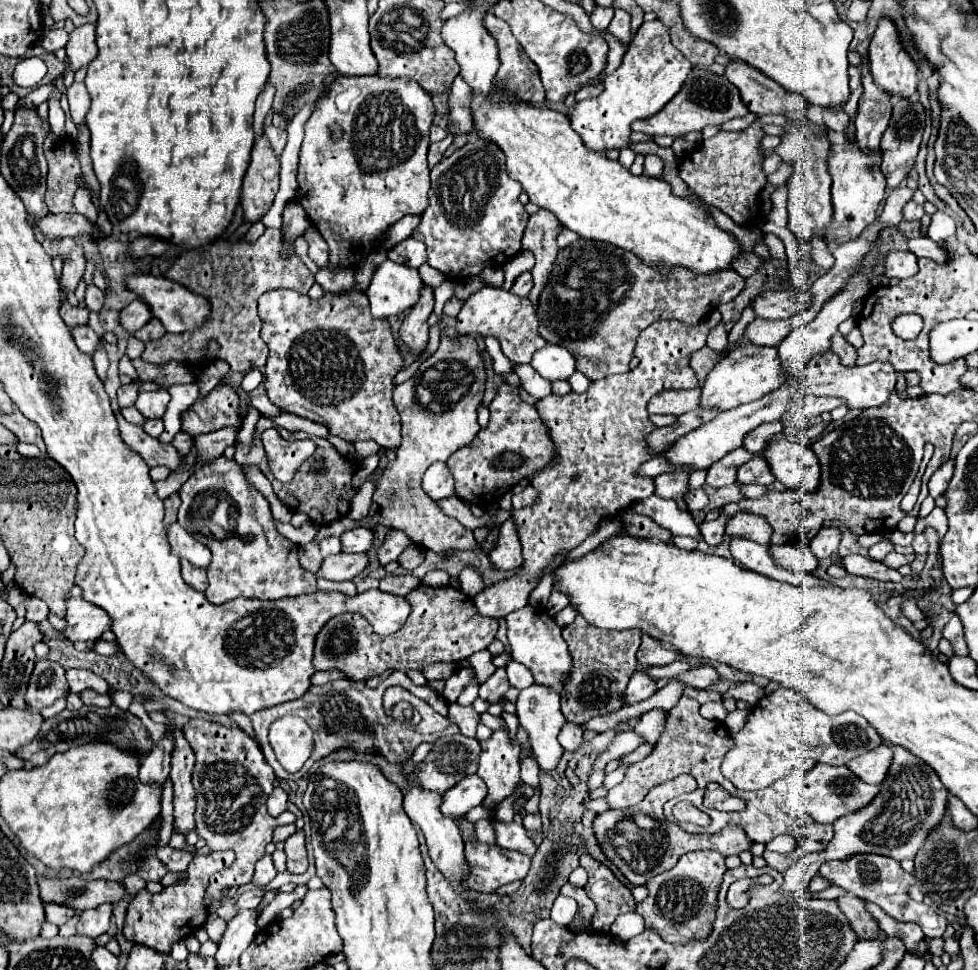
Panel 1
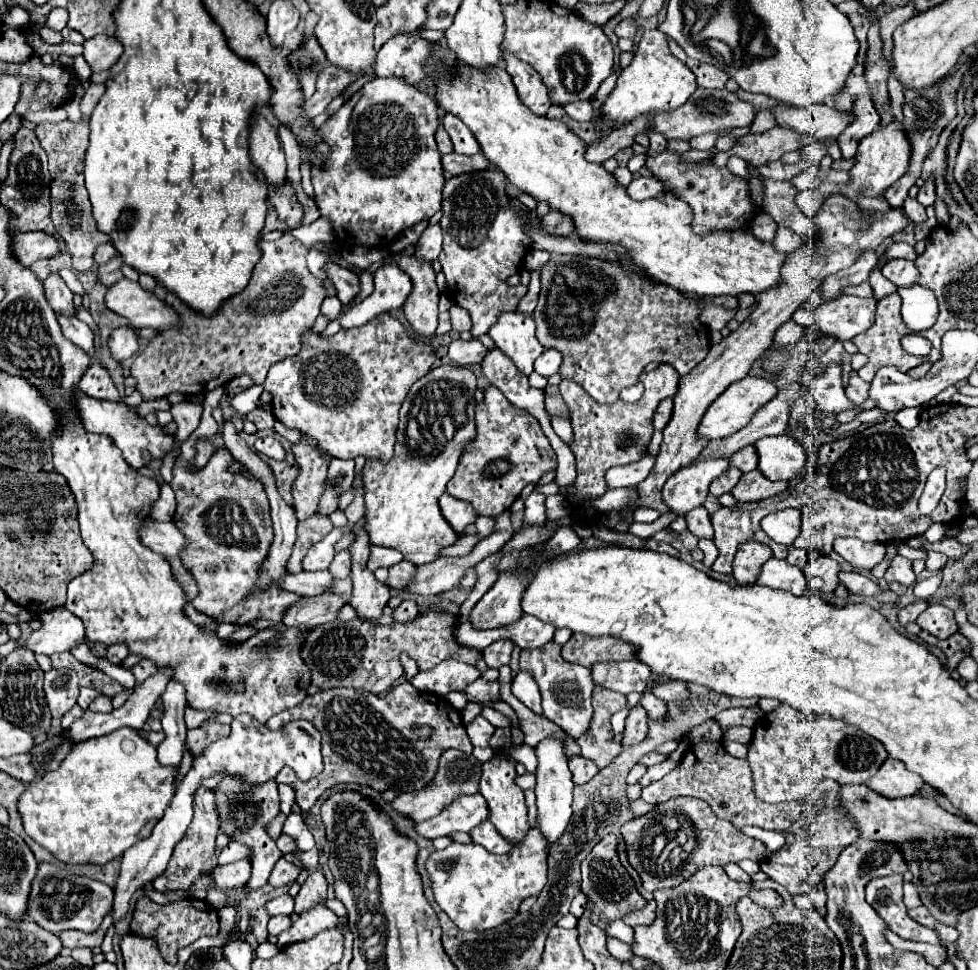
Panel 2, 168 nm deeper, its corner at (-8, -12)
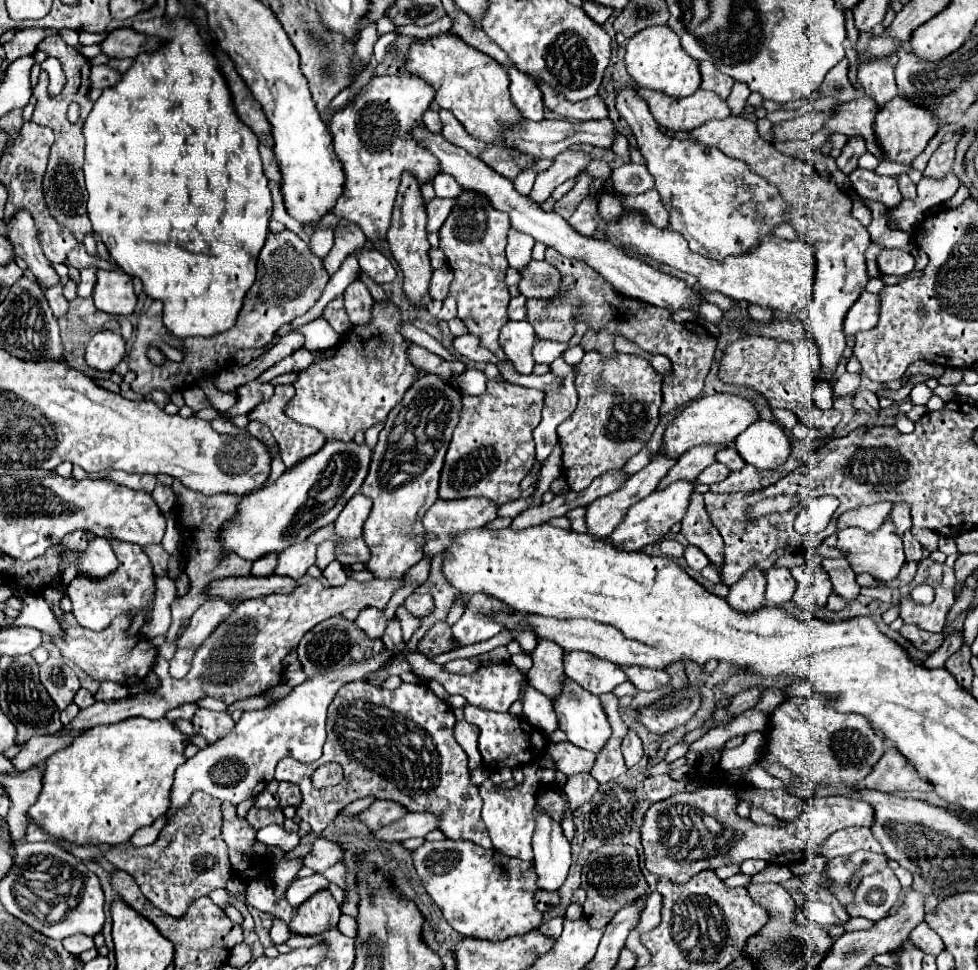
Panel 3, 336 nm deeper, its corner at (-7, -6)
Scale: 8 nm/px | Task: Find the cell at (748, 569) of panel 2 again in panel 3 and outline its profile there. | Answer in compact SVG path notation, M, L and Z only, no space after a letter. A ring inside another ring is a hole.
M756 568L750 570L738 584L730 586L730 594L726 600L736 612L756 612L760 608L770 606L770 602L764 598L764 588L766 588L766 578Z

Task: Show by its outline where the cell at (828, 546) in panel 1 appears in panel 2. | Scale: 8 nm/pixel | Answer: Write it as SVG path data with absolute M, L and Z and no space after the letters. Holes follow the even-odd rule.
M819 556L807 568L803 570L807 576L807 582L811 588L823 590L823 592L833 592L835 586L839 584L839 562L835 562L831 556Z

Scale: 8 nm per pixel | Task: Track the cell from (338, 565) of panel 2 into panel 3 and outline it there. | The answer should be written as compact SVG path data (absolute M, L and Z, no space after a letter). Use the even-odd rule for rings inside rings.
M336 560L330 562L322 574L324 574L324 578L330 582L330 586L342 586L342 584L346 584L346 580L348 580L342 564L338 564Z

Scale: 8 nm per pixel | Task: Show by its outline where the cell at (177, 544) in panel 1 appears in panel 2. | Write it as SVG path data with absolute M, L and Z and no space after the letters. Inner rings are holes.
M173 522L147 524L141 532L141 542L153 552L159 552L167 558L179 556L187 548L187 538L179 532L179 528Z

